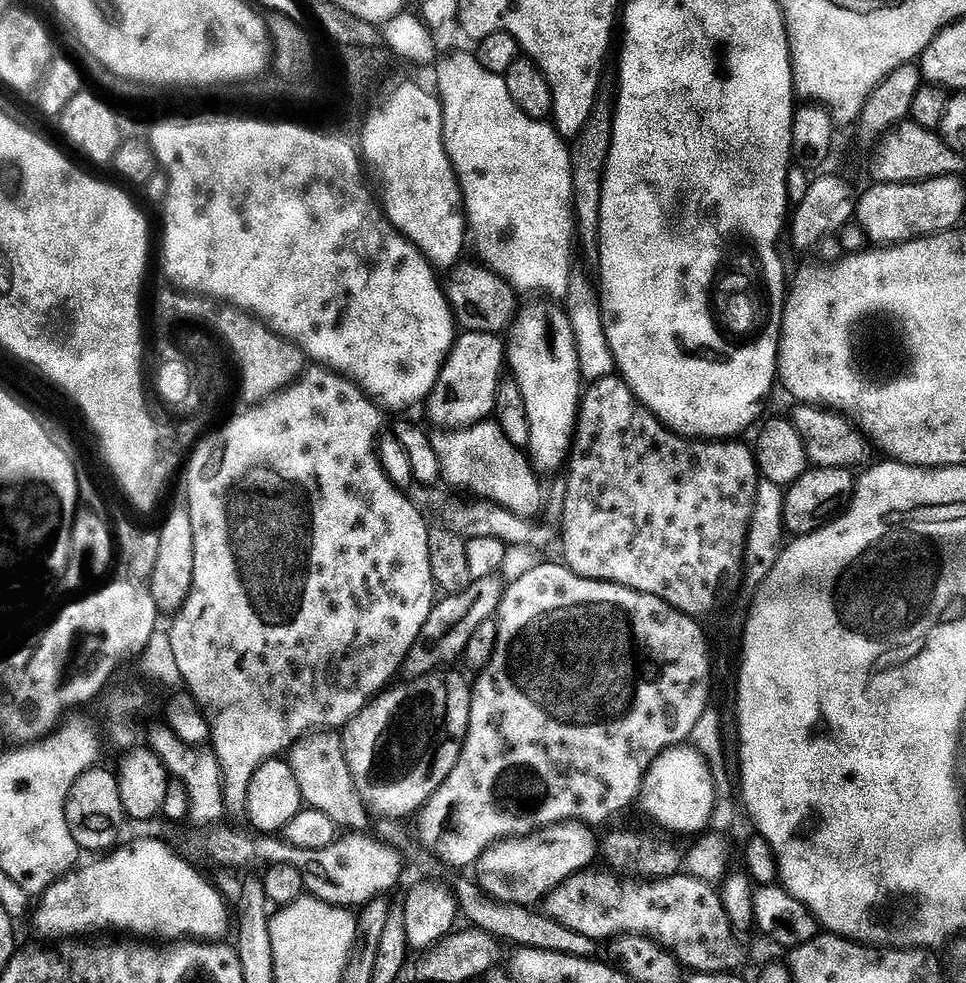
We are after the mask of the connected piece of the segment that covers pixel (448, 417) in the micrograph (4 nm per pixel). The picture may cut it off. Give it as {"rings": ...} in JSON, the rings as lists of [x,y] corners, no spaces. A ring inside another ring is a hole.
{"rings":[[[464,332],[457,335],[448,359],[440,369],[430,397],[432,414],[445,420],[449,429],[467,428],[487,421],[496,410],[496,395],[500,392],[506,372],[506,344],[491,332]]]}

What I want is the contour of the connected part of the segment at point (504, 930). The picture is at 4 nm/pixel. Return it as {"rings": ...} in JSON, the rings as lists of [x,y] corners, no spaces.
{"rings":[[[462,880],[456,889],[457,905],[461,914],[472,924],[484,930],[493,930],[499,935],[505,934],[517,947],[542,949],[550,952],[564,953],[567,956],[591,957],[595,952],[596,942],[584,935],[574,932],[559,921],[546,914],[522,912],[523,909],[501,904],[488,899],[487,893],[474,881]]]}

